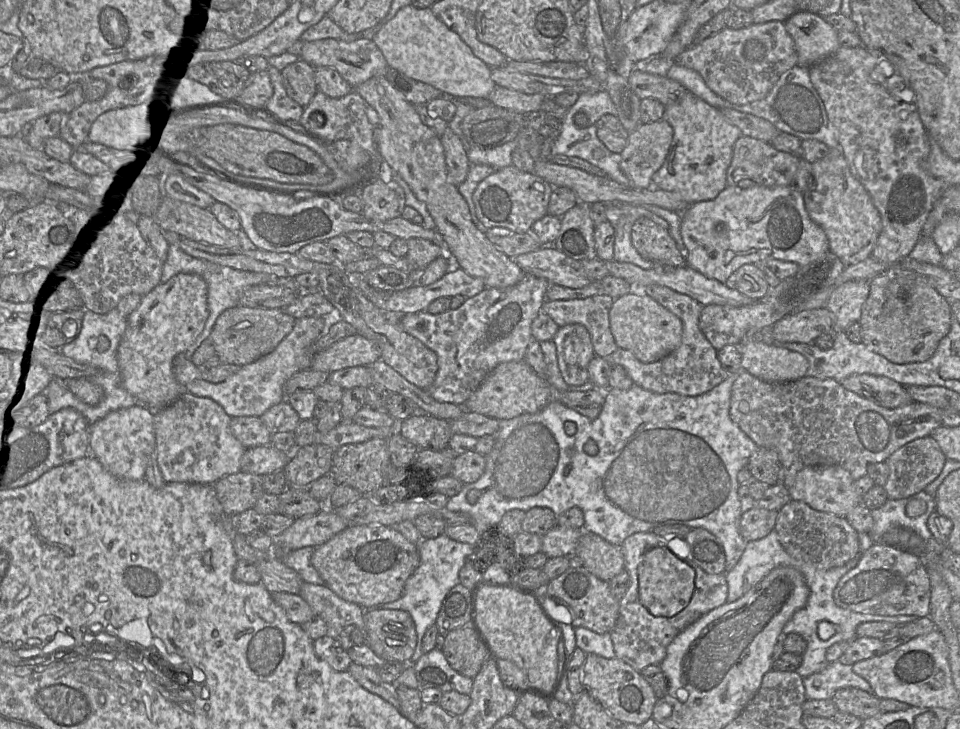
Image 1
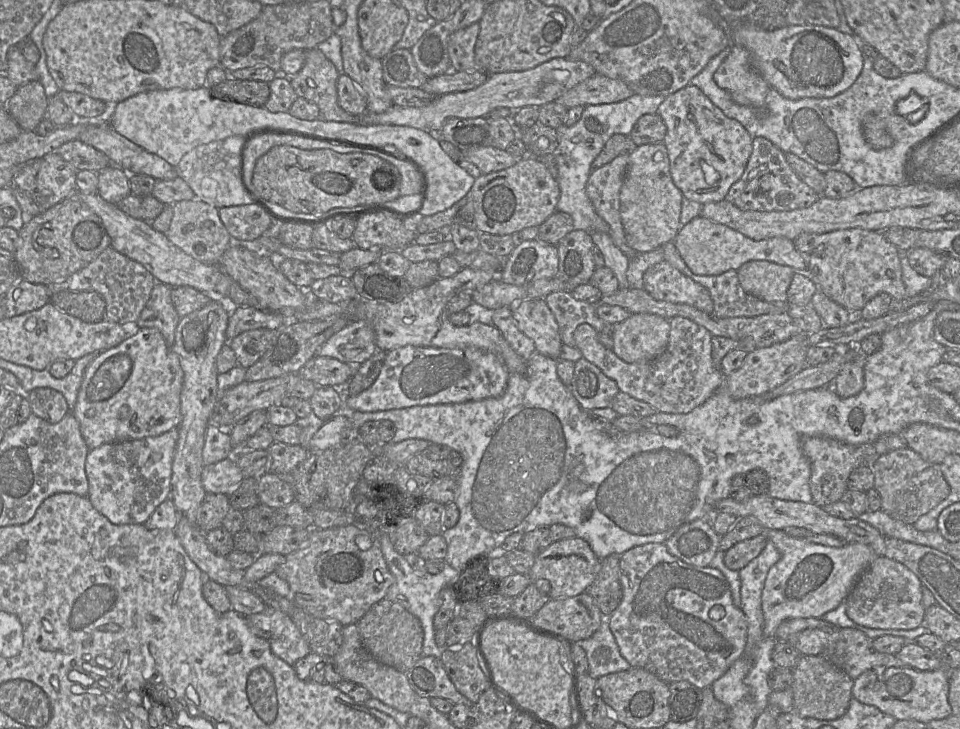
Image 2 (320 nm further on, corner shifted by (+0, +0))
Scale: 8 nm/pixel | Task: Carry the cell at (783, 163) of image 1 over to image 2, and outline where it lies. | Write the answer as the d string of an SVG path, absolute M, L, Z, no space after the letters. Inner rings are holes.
M763 137L752 139L752 152L746 168L729 189L725 200L745 211L790 211L810 207L819 195L791 169L785 153Z

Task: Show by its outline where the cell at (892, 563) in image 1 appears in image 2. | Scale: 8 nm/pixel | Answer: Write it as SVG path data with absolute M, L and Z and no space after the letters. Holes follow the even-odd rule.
M876 556L860 574L844 602L847 616L867 628L911 630L924 621L922 583L905 565L885 556Z

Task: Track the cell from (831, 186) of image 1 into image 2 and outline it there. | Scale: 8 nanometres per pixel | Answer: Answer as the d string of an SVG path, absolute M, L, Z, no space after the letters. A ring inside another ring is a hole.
M850 228L817 234L812 251L807 257L806 273L819 290L846 308L853 317L861 312L867 302L880 293L887 293L897 301L907 298L898 251L899 249L884 237L883 232Z

